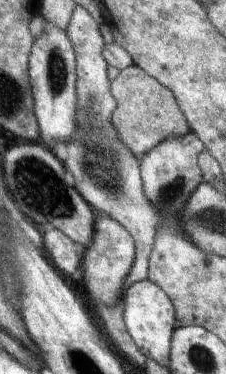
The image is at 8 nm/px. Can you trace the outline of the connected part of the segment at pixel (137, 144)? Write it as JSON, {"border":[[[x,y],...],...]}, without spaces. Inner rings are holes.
{"border":[[[133,63],[130,67],[119,70],[119,74],[111,80],[110,87],[111,94],[117,101],[111,122],[117,134],[126,143],[126,147],[134,155],[146,153],[163,139],[190,132],[187,119],[179,108],[172,90],[164,87],[136,64]]]}

